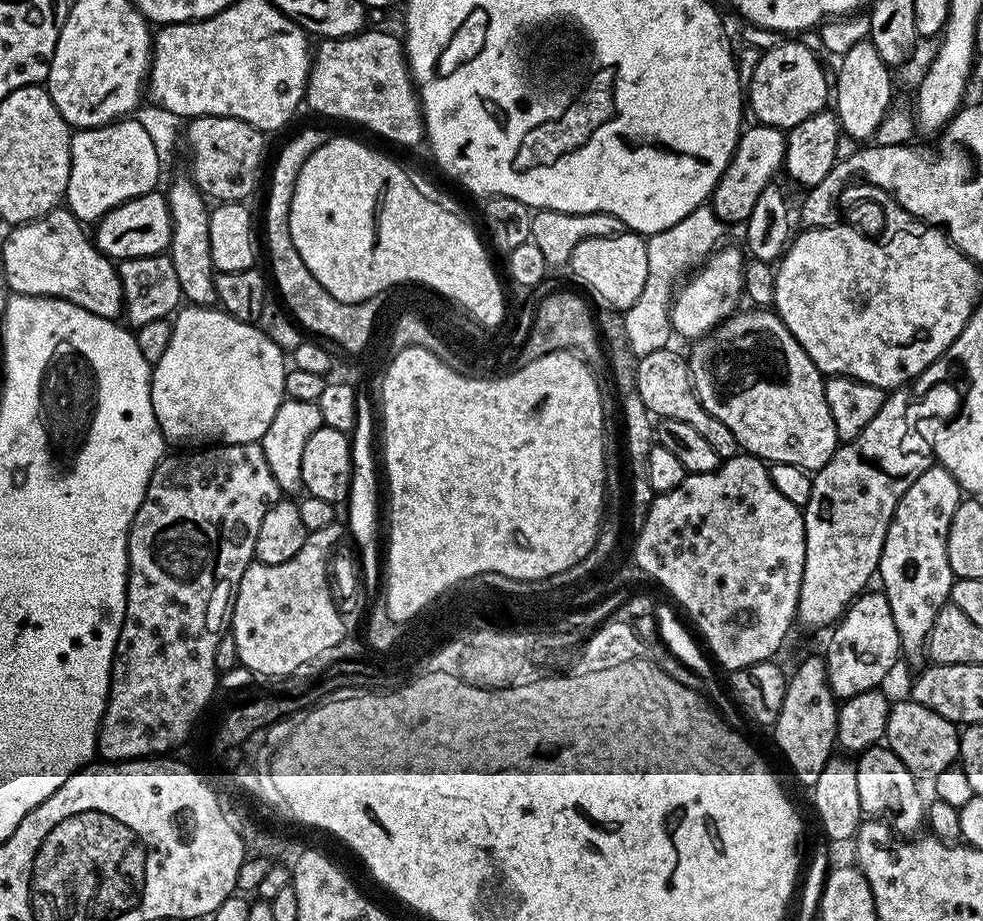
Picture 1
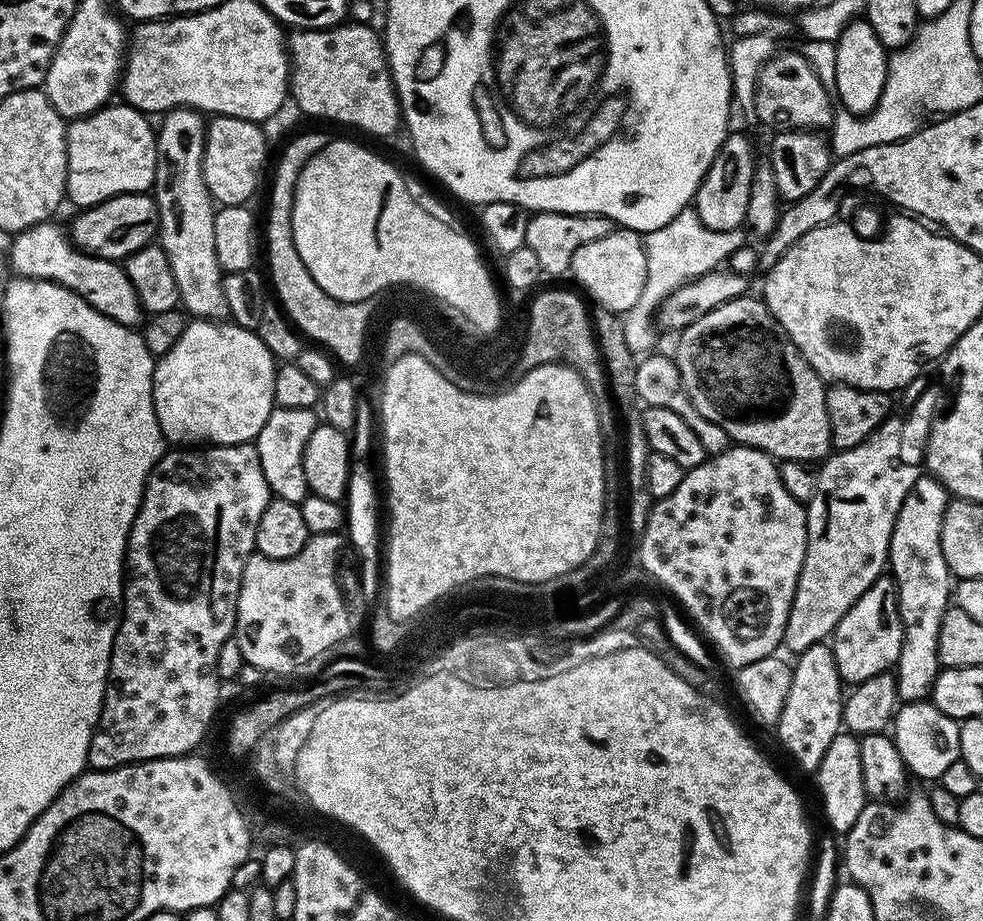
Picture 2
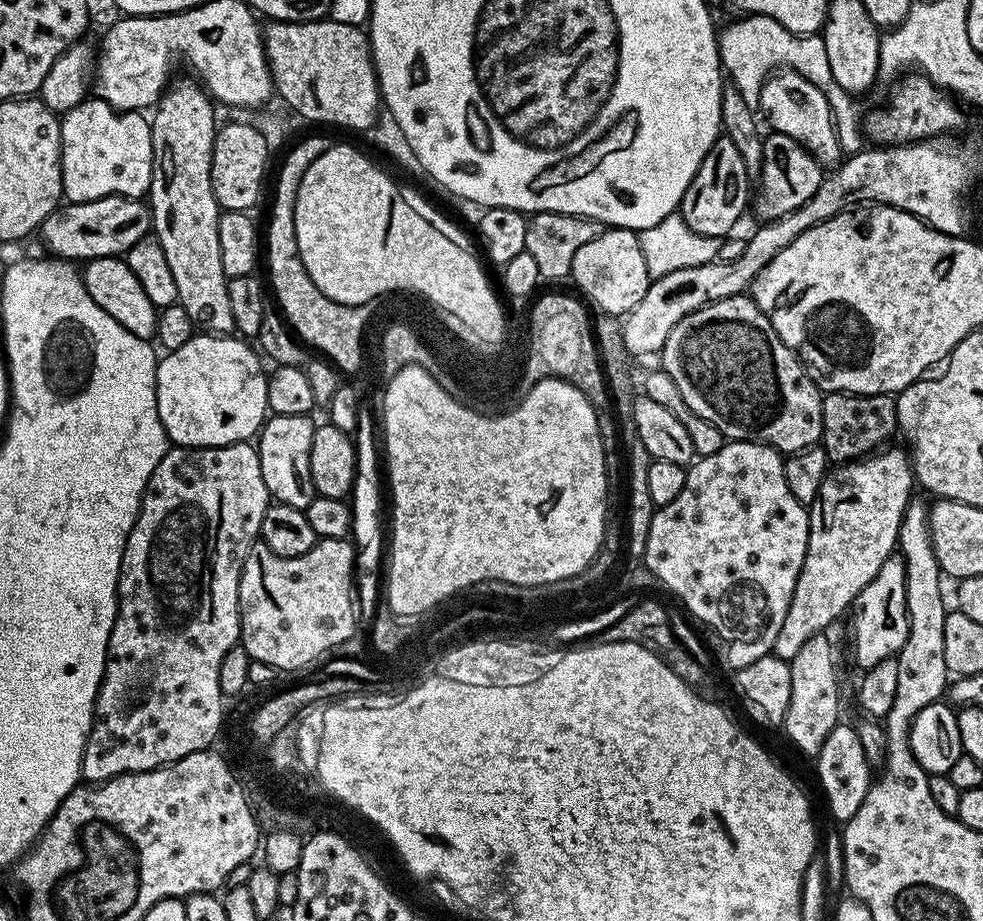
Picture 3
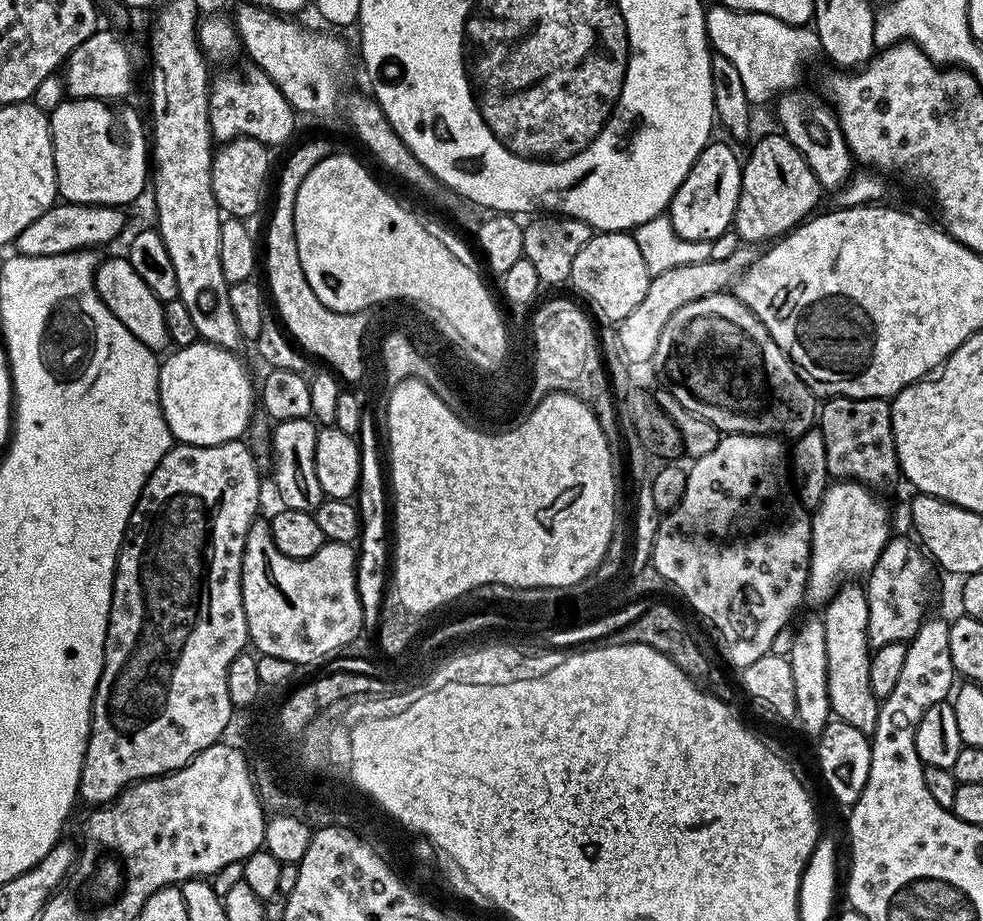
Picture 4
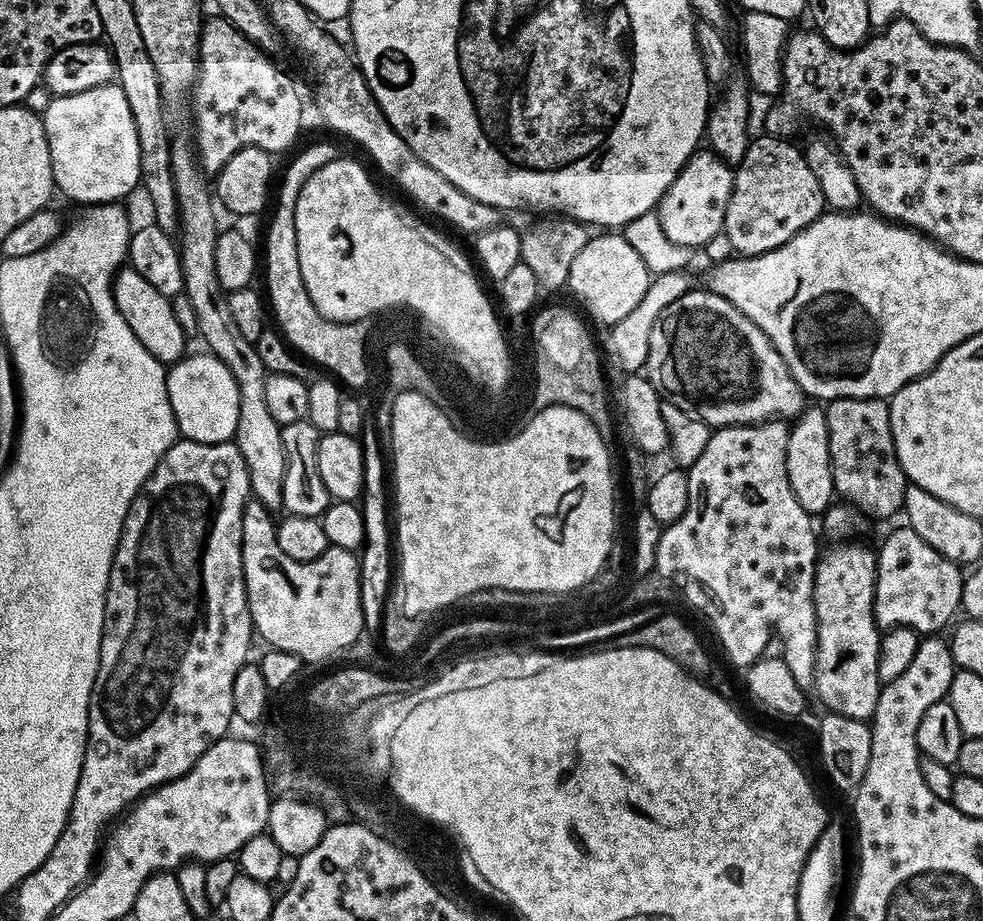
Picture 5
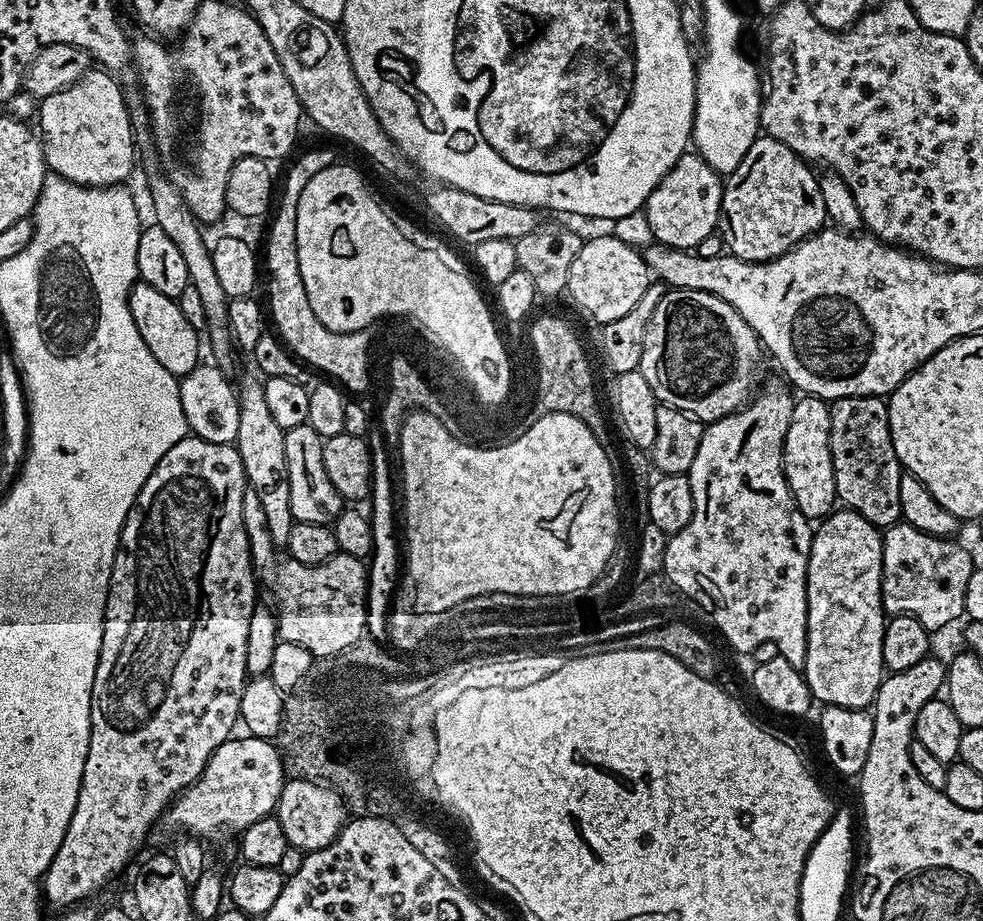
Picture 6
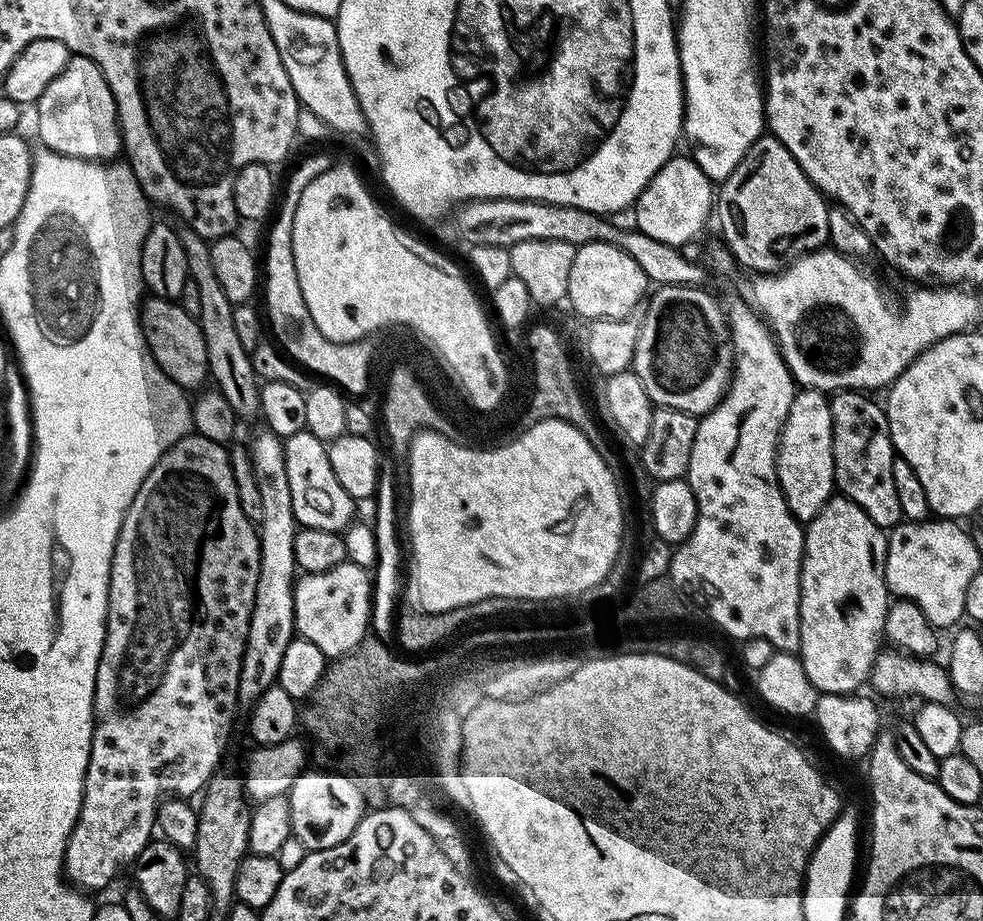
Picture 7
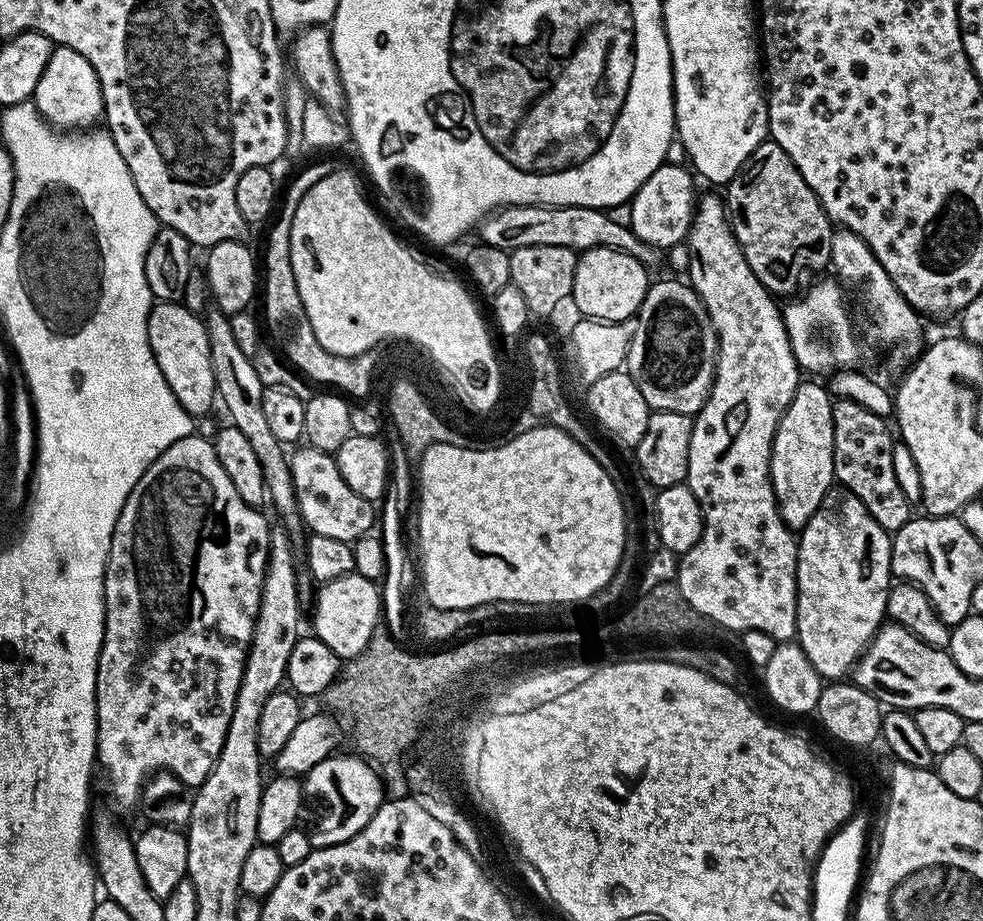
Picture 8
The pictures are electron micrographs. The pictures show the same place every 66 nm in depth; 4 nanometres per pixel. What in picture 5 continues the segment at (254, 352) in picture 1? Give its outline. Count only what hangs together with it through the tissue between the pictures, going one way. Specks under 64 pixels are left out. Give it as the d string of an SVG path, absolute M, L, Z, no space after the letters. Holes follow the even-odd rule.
M211 354L185 355L167 369L168 397L174 410L179 435L199 444L227 444L235 437L238 426L238 386L234 374Z

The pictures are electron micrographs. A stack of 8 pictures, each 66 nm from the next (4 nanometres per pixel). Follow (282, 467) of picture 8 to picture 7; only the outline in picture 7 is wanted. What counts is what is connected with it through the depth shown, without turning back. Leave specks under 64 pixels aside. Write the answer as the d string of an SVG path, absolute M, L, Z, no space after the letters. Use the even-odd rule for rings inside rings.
M184 226L179 229L182 250L186 250L188 274L191 280L198 282L199 309L198 319L202 338L206 338L206 358L208 359L208 375L211 383L226 398L237 417L260 416L261 381L256 375L250 353L238 338L238 330L234 327L234 305L218 283L218 274L214 274L212 249L209 241L204 240L194 230Z

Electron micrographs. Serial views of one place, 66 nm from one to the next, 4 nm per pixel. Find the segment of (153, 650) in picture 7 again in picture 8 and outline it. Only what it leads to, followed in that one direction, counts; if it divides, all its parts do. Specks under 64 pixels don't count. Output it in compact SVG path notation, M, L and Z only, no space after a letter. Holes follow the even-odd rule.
M193 434L174 442L138 478L134 490L126 498L108 551L108 564L104 567L104 641L100 647L96 671L96 758L98 768L108 779L108 792L124 808L137 807L145 781L154 772L173 772L184 785L199 786L210 774L222 754L226 730L230 730L230 714L238 698L248 647L254 634L256 615L260 609L264 575L268 565L270 523L260 508L251 508L242 502L242 494L234 490L234 482L218 462L215 443L207 436Z

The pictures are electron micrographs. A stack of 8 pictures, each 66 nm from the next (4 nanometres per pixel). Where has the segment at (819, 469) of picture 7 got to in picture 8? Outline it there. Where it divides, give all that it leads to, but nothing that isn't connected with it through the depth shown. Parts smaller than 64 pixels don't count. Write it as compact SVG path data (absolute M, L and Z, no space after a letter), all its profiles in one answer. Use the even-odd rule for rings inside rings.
M805 379L796 388L790 406L782 414L776 427L774 442L772 443L772 457L770 458L770 478L772 489L776 495L776 505L786 527L799 530L810 522L814 510L826 498L829 488L834 484L834 418L832 417L833 397L829 389L815 384L815 379Z

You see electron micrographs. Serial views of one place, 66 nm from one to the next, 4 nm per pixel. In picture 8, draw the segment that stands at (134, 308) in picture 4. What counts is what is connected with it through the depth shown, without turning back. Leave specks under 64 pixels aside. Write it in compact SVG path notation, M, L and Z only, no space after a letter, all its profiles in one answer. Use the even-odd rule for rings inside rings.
M180 302L153 303L148 315L148 341L150 350L156 355L158 370L162 370L162 378L174 390L174 398L182 402L182 410L186 410L193 418L204 418L209 415L212 403L217 403L216 383L214 382L214 366L210 358L210 338L206 334L203 319L197 313L191 312Z

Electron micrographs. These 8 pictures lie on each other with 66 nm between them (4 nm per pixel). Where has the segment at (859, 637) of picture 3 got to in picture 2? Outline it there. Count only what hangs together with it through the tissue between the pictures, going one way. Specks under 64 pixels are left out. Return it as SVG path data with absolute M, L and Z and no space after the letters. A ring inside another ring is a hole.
M881 575L874 581L870 590L846 610L842 622L833 630L830 647L834 654L834 662L840 671L841 681L855 686L866 682L866 678L874 678L874 674L895 669L902 650L902 622L896 601L896 583L891 575Z

